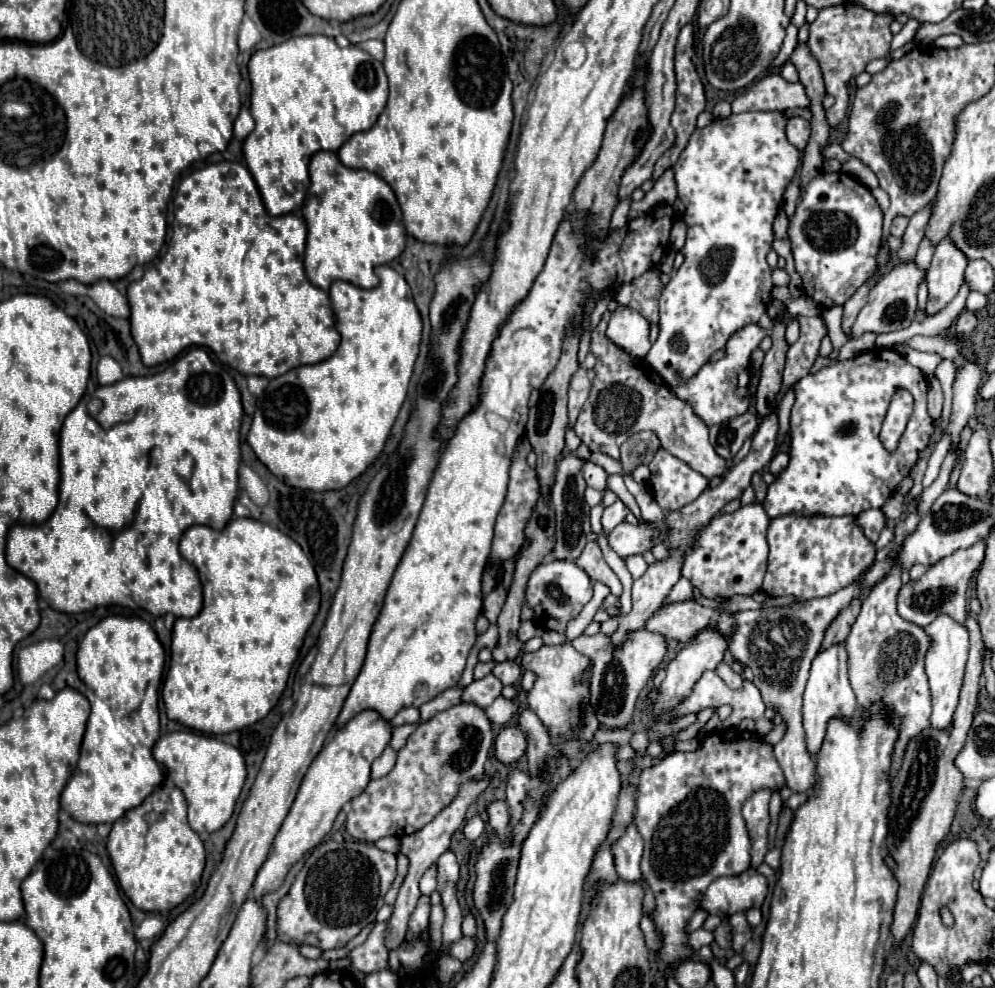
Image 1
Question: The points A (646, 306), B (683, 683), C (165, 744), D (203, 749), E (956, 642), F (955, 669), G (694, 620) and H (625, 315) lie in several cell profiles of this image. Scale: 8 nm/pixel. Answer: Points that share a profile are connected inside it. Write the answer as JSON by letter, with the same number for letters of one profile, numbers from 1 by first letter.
{"A":1,"B":2,"C":3,"D":3,"E":4,"F":4,"G":5,"H":6}

